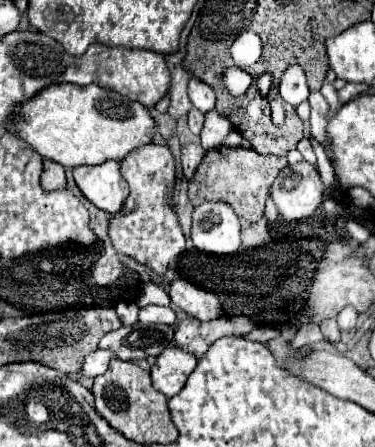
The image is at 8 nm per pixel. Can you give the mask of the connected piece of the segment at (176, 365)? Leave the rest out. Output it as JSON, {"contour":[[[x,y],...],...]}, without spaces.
{"contour":[[[170,346],[156,358],[156,364],[150,370],[152,386],[168,398],[176,396],[184,388],[186,378],[192,374],[196,364],[198,360],[194,356]]]}

